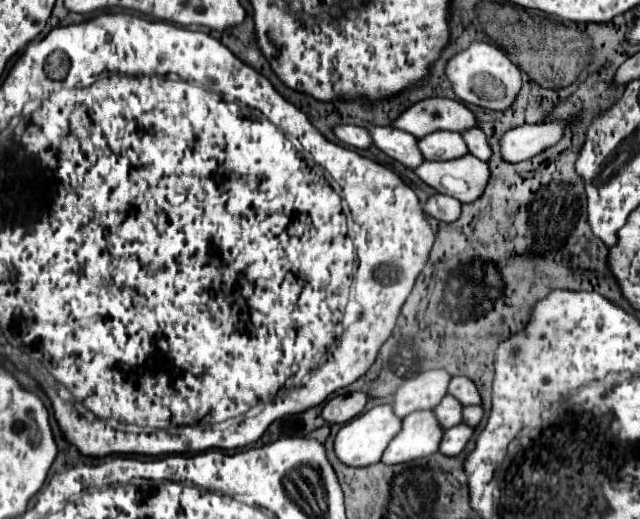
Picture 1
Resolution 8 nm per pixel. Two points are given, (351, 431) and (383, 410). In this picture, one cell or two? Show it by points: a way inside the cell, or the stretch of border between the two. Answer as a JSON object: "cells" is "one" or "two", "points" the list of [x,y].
{"cells":"one","points":[[370,424]]}

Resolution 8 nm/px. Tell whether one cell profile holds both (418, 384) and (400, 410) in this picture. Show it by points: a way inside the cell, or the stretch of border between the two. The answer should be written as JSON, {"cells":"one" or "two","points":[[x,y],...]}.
{"cells":"one","points":[[400,408]]}

